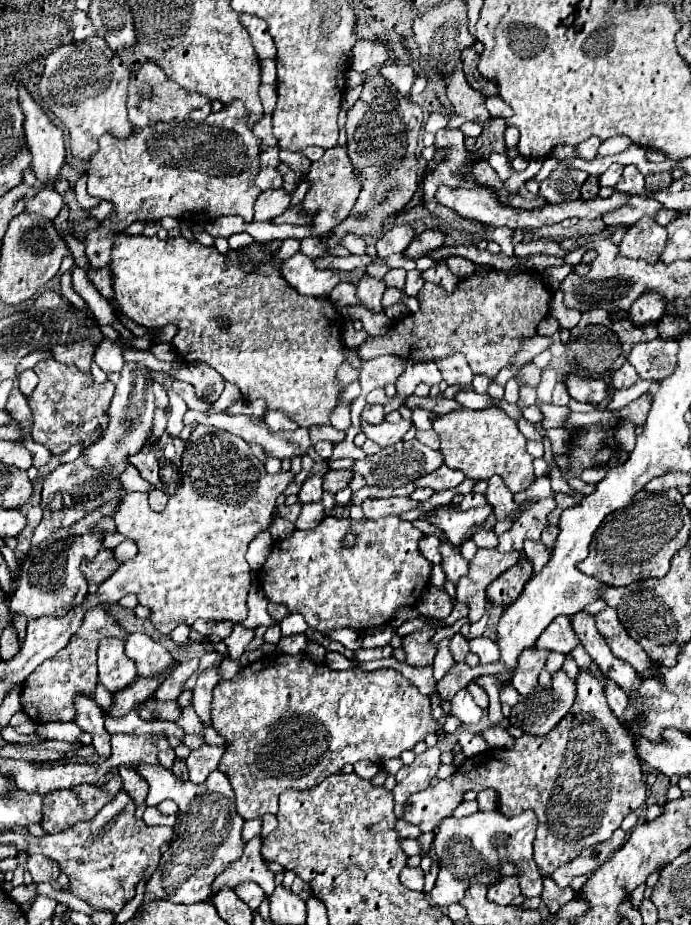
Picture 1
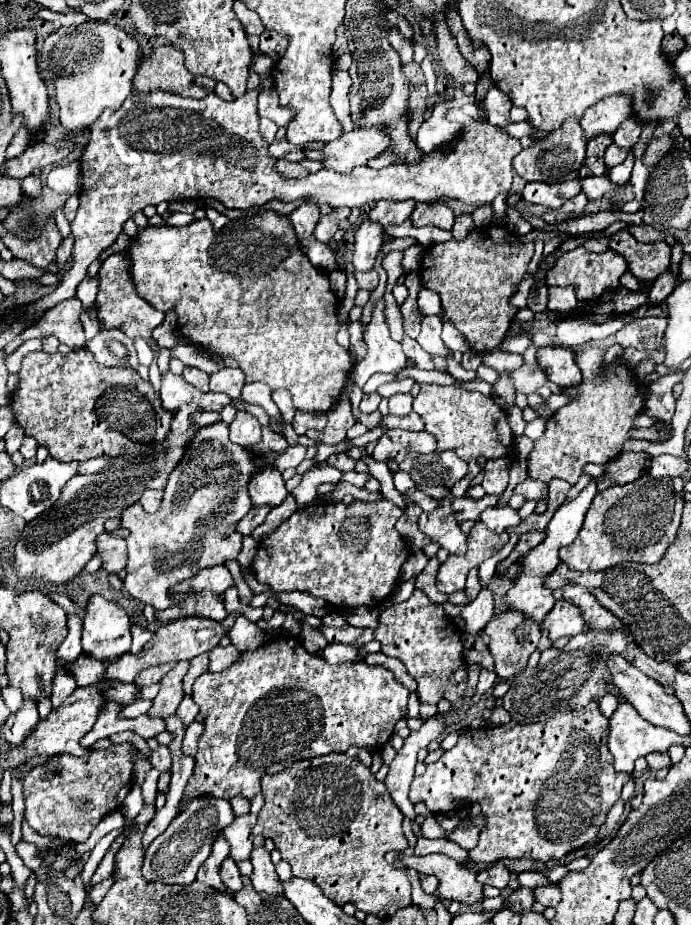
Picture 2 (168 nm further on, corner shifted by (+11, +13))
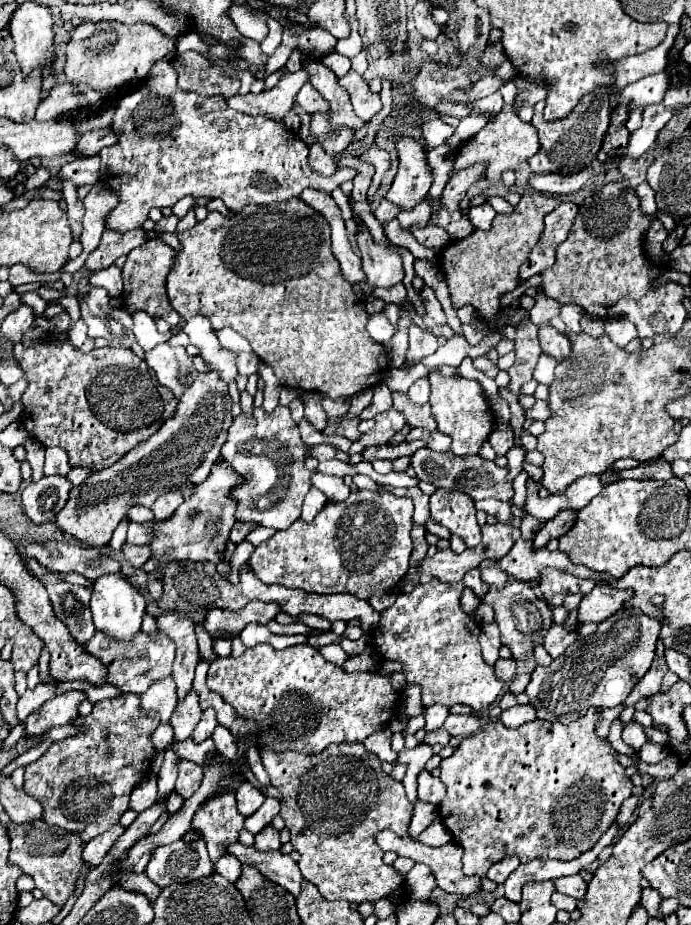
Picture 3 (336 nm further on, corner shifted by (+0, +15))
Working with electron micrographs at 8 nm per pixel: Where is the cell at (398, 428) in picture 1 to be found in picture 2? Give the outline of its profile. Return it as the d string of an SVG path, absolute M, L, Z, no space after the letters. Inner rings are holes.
M395 394L389 400L389 414L393 416L405 416L411 412L411 394Z

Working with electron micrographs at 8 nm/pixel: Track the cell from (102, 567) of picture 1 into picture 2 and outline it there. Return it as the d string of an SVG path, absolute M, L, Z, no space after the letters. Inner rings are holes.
M101 532L97 536L97 556L103 560L101 568L109 574L117 574L125 568L127 554L125 554L125 540L117 538L109 532Z

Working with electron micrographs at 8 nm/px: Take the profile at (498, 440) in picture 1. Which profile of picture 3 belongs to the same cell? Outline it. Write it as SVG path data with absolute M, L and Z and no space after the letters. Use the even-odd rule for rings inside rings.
M432 368L428 378L432 384L430 406L438 420L438 430L452 438L450 450L456 452L458 456L478 454L484 438L492 432L492 424L494 424L494 416L490 412L486 398L482 396L480 384L476 380L466 380L466 378L446 378L438 374L438 368Z

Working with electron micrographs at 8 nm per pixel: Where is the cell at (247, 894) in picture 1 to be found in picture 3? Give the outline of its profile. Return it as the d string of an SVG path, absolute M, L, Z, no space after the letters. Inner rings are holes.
M224 854L224 856L214 864L214 872L218 872L220 876L224 876L228 882L236 882L236 880L238 880L240 868L242 868L242 864L240 864L234 856L228 856L228 854Z

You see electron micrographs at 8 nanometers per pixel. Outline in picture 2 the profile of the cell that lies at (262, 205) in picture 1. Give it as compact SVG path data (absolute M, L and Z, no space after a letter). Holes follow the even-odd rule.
M279 160L275 164L275 170L283 178L305 178L307 176L307 170L301 164L293 164L293 162L287 162L287 160Z

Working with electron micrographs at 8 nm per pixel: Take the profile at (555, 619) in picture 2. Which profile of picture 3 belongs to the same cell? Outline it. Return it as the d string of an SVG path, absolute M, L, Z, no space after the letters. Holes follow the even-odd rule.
M596 584L594 590L588 596L584 596L584 600L578 606L578 622L600 624L608 616L616 614L630 598L632 590L618 590L608 584Z

